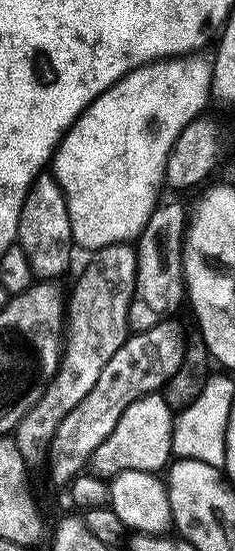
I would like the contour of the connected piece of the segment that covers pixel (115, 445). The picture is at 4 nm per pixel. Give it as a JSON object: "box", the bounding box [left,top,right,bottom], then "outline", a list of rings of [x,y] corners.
{"box":[91,392,175,479],"outline":[[[160,392],[140,397],[115,423],[115,427],[99,447],[93,449],[91,456],[92,472],[102,479],[112,479],[123,471],[143,471],[157,473],[170,464],[172,435],[175,413],[169,409]]]}

